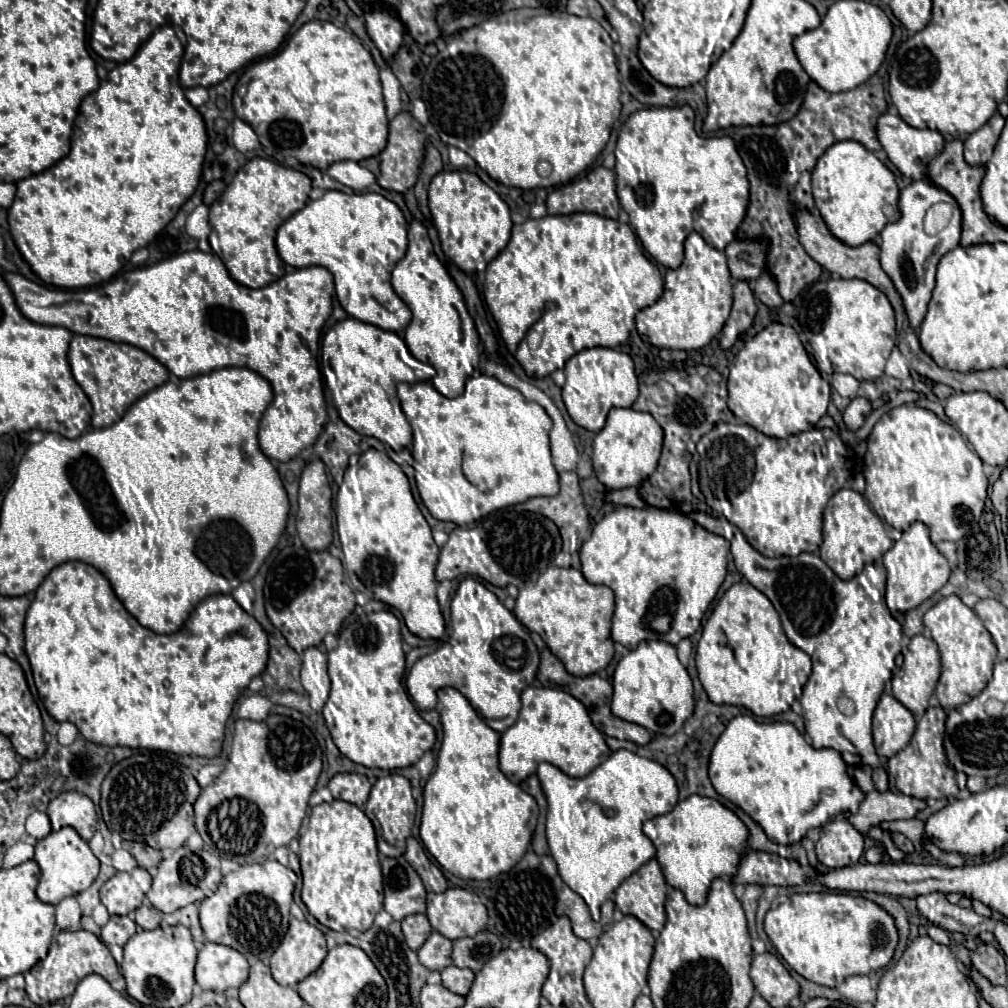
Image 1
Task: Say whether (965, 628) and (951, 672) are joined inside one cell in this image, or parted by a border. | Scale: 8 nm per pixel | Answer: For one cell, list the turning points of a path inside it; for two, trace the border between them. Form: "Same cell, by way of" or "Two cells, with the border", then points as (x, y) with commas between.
Same cell, by way of (967, 672)

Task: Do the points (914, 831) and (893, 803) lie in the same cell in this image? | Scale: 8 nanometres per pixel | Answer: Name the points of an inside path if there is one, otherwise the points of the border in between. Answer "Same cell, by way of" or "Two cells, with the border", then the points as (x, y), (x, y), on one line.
Two cells, with the border (880, 826), (883, 822), (911, 820), (915, 817), (918, 817)

